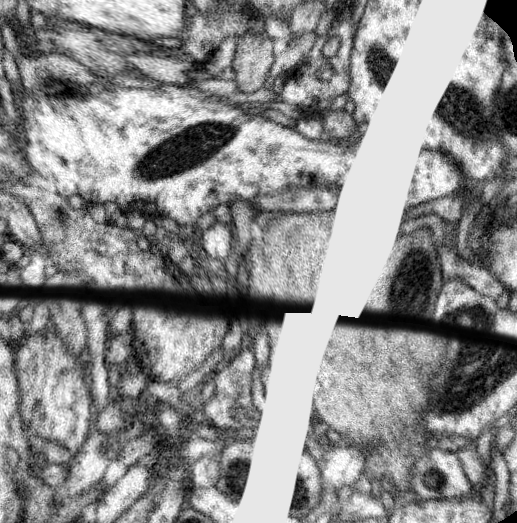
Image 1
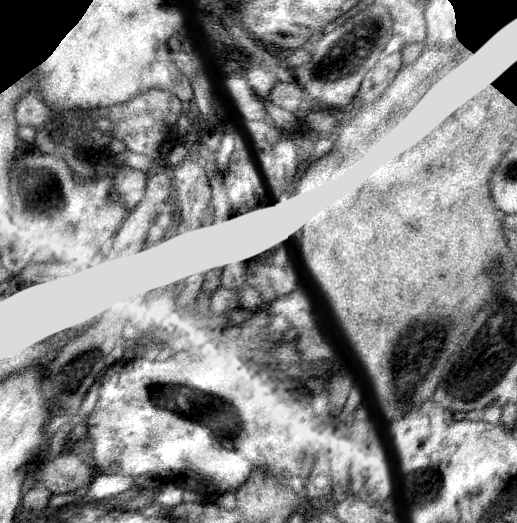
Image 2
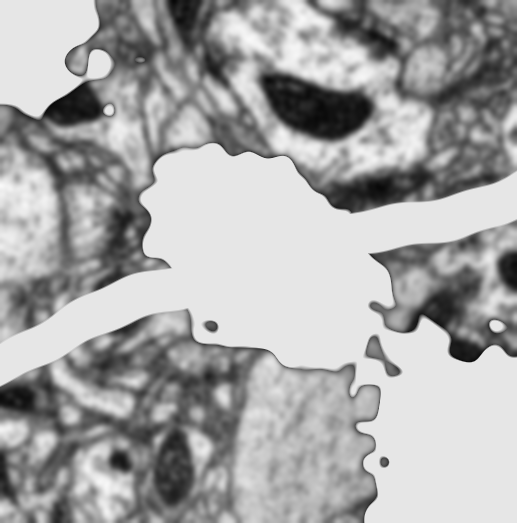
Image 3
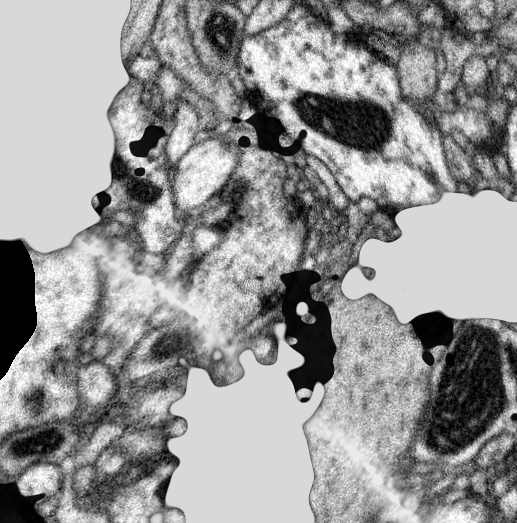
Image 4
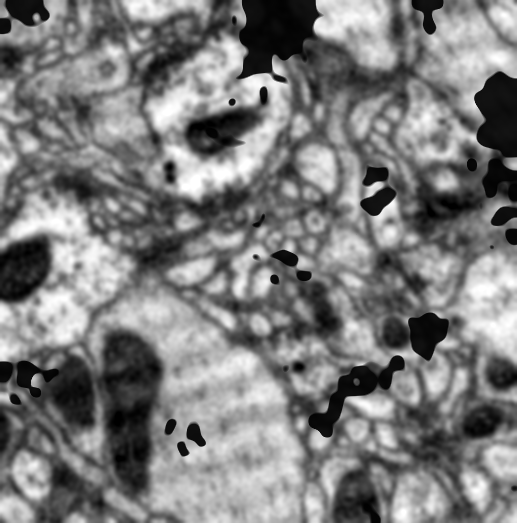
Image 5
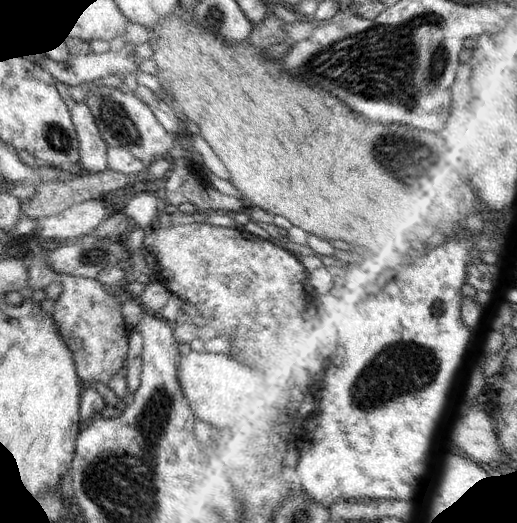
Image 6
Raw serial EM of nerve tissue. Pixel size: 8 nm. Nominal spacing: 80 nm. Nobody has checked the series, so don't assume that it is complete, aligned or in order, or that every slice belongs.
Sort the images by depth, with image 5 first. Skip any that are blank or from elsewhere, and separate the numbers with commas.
5, 2, 3, 4, 6, 1

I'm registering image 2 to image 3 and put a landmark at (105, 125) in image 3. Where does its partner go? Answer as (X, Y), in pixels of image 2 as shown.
(86, 204)

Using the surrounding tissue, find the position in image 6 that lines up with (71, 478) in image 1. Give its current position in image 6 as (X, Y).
(43, 271)

